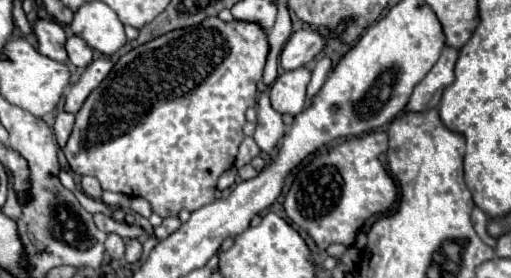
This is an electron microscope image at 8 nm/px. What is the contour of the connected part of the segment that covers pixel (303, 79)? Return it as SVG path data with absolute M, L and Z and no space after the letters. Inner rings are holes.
M306 67L284 71L270 89L272 107L278 113L298 115L304 109L306 87L310 83L310 75L312 73Z

